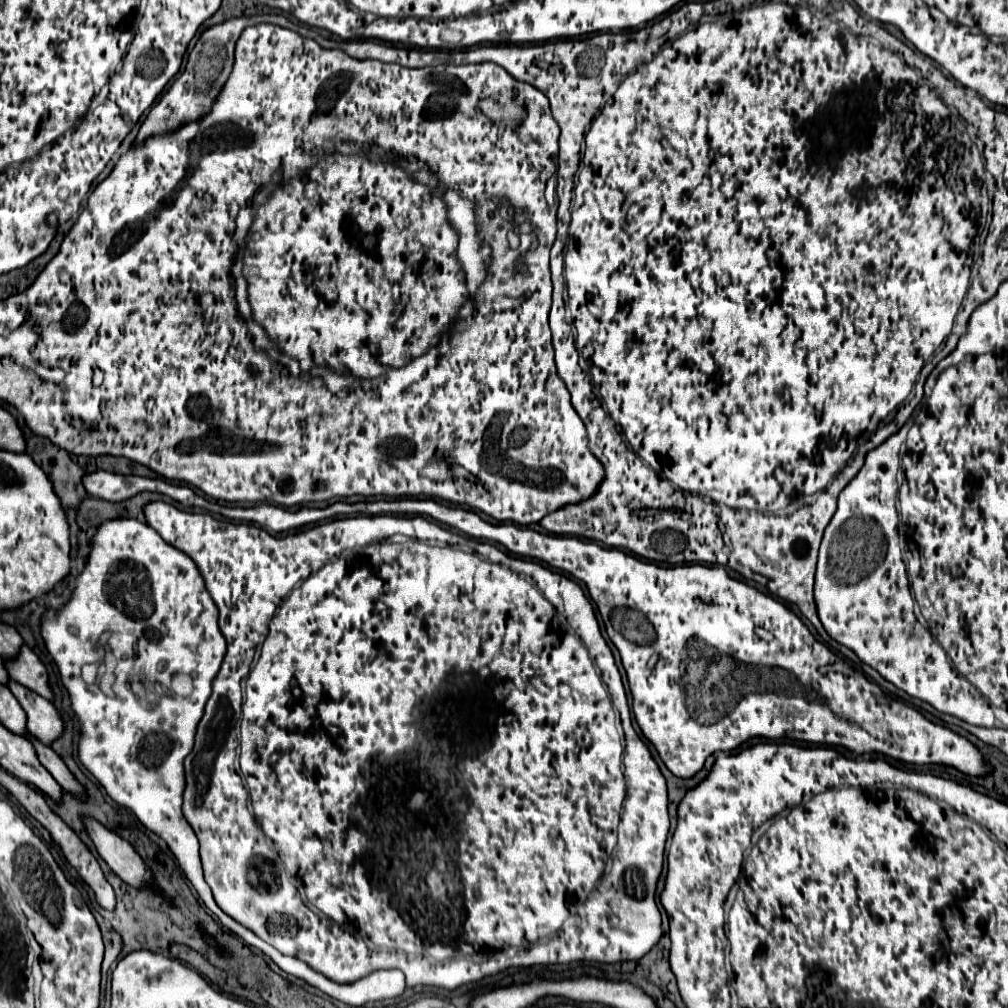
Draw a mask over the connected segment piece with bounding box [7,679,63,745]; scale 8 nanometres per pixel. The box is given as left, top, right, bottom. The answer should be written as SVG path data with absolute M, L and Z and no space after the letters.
M13 679L7 681L7 687L27 713L27 731L45 745L51 745L51 741L55 741L63 731L63 721L51 701L43 699L41 695L35 695L35 691L29 691Z

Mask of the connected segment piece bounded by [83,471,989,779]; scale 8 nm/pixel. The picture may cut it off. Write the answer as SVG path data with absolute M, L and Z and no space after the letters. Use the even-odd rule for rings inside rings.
M95 471L83 475L83 487L89 495L105 499L105 501L123 501L129 499L141 491L157 491L163 493L175 501L179 501L183 507L201 507L207 509L209 513L219 513L227 519L235 521L247 521L247 523L257 523L267 531L273 533L283 533L283 531L293 531L301 529L305 525L335 517L335 515L351 515L351 513L363 513L363 515L429 515L431 519L455 527L457 531L475 537L475 539L487 539L487 541L497 541L505 545L511 553L523 555L523 557L533 557L539 559L555 569L567 571L579 581L583 581L589 589L591 599L597 603L601 615L611 615L615 607L635 607L635 611L643 611L647 619L651 619L651 625L655 627L655 643L639 647L639 643L627 643L611 623L605 623L605 631L613 645L617 647L621 655L621 663L627 671L629 679L629 689L633 695L633 713L635 721L641 727L643 735L653 743L657 749L661 761L667 765L667 769L677 775L677 777L693 777L705 763L705 759L715 753L715 751L731 751L739 747L743 741L751 737L767 737L767 739L799 739L799 741L809 741L809 743L823 743L823 745L841 745L851 749L853 753L883 753L887 757L905 761L905 763L915 763L915 765L925 765L925 763L941 763L941 765L951 765L957 767L959 771L967 775L985 775L989 771L989 765L983 763L981 753L961 735L953 733L947 727L935 725L929 719L925 719L917 709L903 705L901 701L895 701L887 697L875 683L865 679L861 673L853 671L845 661L841 661L835 653L831 653L823 643L819 643L811 631L803 625L803 621L781 601L773 599L771 595L765 595L757 591L755 587L749 587L737 579L731 579L727 575L727 569L722 565L674 565L674 567L660 567L653 563L643 563L619 549L605 549L597 543L591 541L579 541L575 537L557 537L557 535L547 535L547 533L537 533L533 529L517 527L517 525L491 525L483 521L477 513L457 509L457 507L447 507L441 505L433 499L379 499L379 501L361 501L361 503L343 503L337 501L325 509L311 509L303 507L299 511L287 511L277 505L255 505L255 507L229 507L229 505L219 505L215 501L207 501L201 495L195 495L189 487L185 485L173 485L163 479L149 479L149 477L139 477L139 475L117 475L109 471ZM689 639L703 639L705 643L711 643L717 651L723 651L725 655L731 655L743 663L751 665L763 665L763 667L781 667L783 671L789 673L789 687L787 693L755 693L743 699L739 703L739 711L731 711L725 719L713 723L713 725L701 725L683 707L683 689L679 687L681 679L681 659L685 659L683 647L687 647Z

